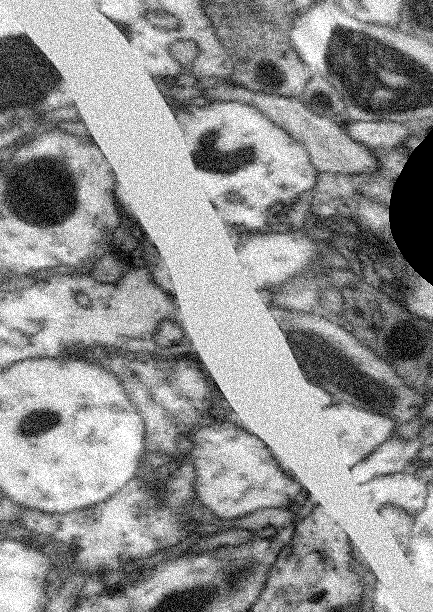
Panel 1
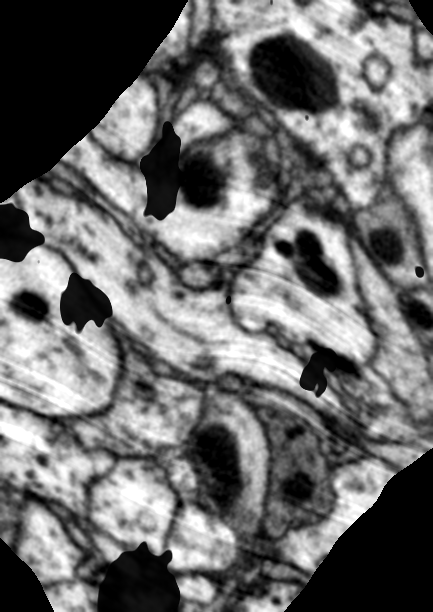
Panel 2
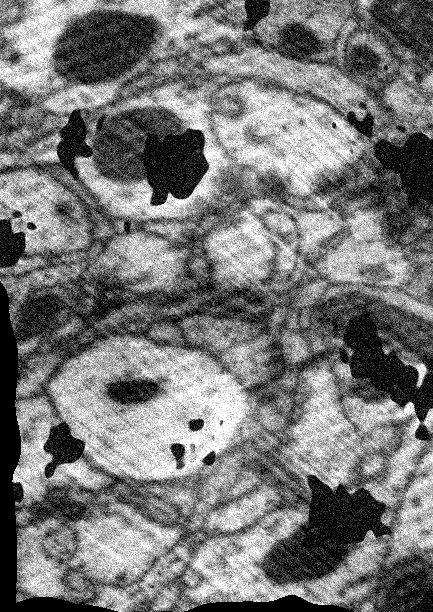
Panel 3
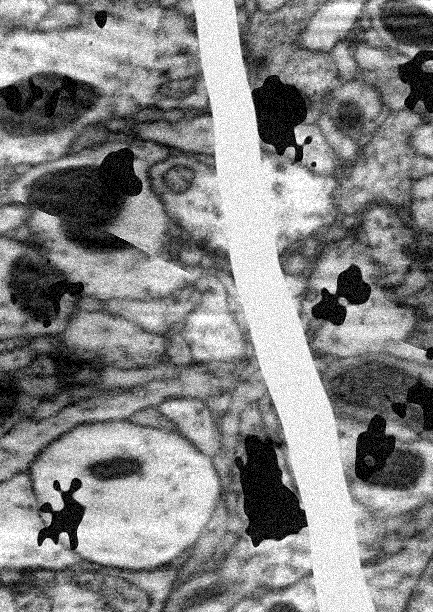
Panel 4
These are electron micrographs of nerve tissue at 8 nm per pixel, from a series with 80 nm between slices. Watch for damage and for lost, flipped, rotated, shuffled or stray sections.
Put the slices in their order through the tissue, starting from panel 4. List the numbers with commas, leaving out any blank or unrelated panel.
4, 3, 1, 2

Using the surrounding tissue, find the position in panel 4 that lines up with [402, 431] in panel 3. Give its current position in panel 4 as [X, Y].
[426, 516]

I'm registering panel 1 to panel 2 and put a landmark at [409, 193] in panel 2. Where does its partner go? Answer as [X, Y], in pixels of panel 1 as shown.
[248, 31]

